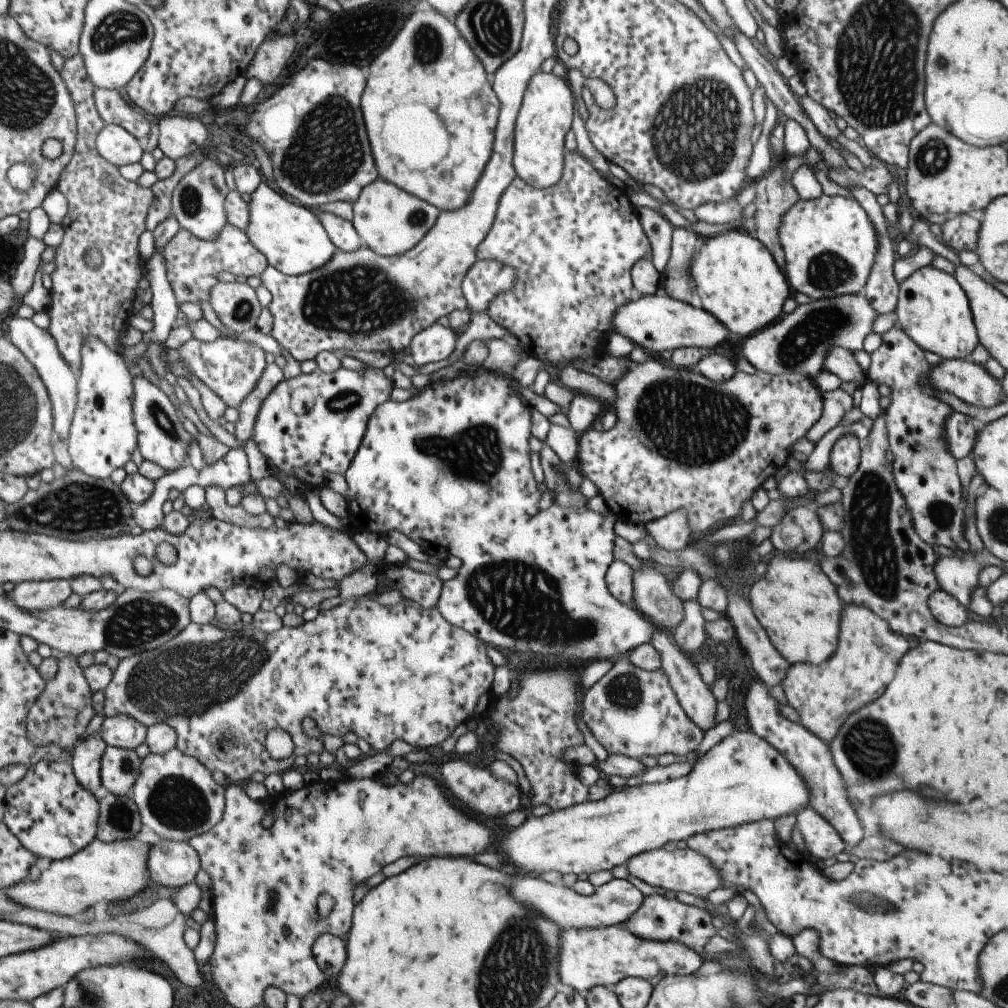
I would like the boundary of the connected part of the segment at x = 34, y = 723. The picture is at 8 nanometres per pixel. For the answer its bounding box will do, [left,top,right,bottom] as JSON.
[25,654,95,754]

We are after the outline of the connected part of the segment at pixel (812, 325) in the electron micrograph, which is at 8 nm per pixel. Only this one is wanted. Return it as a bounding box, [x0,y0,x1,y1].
[741,293,877,379]

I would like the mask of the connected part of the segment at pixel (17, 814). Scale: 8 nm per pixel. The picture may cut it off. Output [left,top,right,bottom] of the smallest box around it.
[1,759,98,863]

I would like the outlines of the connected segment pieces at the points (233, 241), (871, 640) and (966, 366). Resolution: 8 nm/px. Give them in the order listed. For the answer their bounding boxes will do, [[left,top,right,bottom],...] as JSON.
[[161,224,268,308],[783,604,910,742],[929,359,1006,408]]

